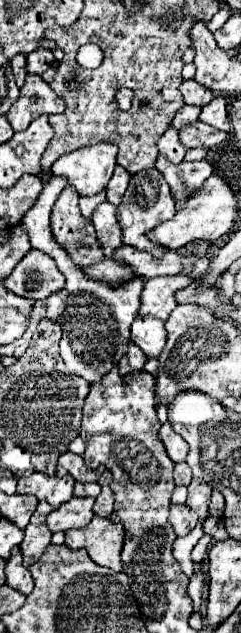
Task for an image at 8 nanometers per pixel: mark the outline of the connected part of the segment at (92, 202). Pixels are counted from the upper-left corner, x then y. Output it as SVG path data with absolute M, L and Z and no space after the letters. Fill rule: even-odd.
M105 191L97 193L97 195L89 195L89 197L81 197L79 199L79 205L81 205L81 213L85 219L91 219L93 217L93 211L105 201Z

